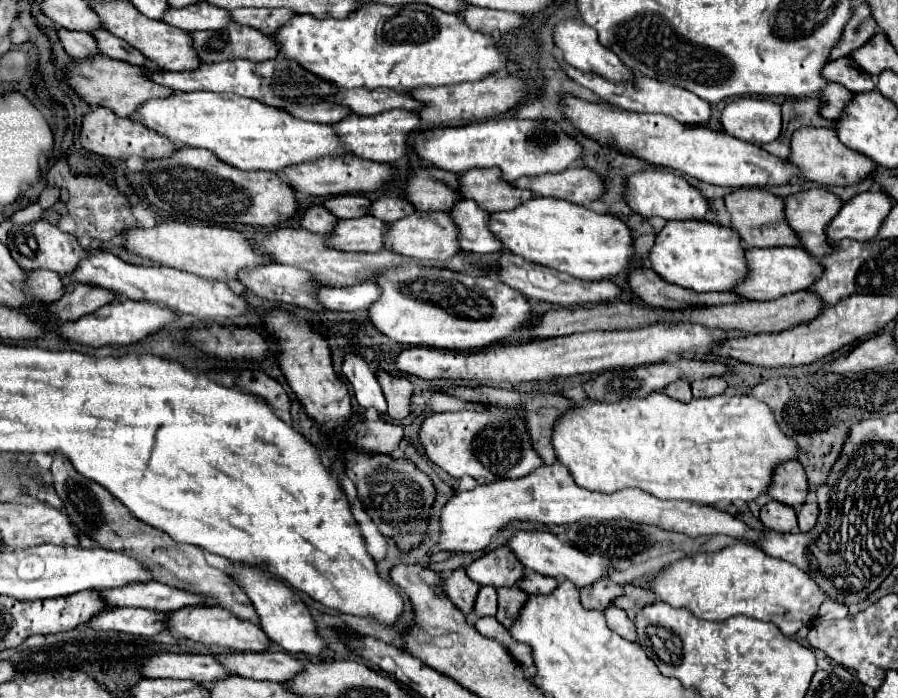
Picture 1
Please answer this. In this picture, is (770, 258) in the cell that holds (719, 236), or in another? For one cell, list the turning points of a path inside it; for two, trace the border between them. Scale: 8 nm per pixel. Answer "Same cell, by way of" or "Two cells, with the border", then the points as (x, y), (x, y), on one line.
Two cells, with the border (733, 290), (736, 287), (738, 287), (738, 285), (741, 285), (744, 281), (748, 280), (749, 263), (748, 258), (746, 257), (746, 247)

